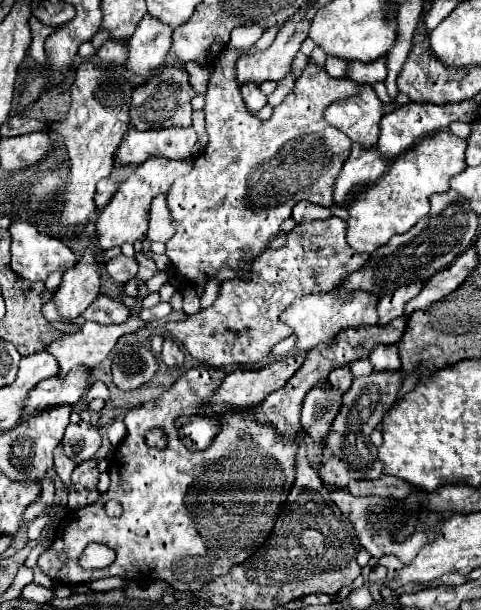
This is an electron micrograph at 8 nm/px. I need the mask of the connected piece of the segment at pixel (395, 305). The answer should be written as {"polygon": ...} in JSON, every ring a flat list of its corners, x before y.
{"polygon":[[406,285,404,289,396,289,396,293,378,301,378,325,388,325,394,319,404,315,404,307,410,299,420,293,422,285]]}

